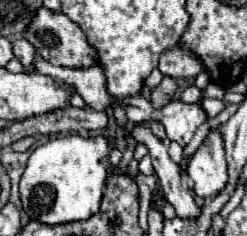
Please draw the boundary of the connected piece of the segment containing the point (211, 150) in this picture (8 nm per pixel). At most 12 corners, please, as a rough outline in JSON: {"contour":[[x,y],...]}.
{"contour":[[210,131],[188,165],[198,197],[226,185],[224,141]]}

